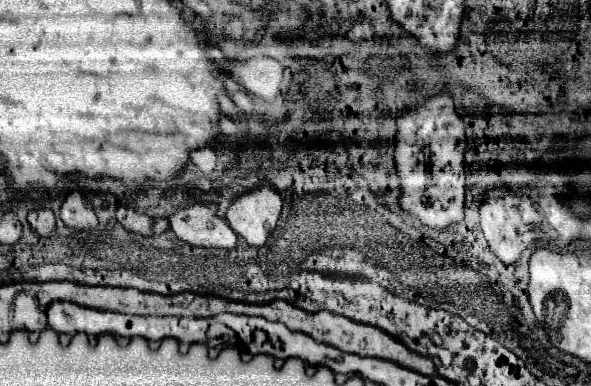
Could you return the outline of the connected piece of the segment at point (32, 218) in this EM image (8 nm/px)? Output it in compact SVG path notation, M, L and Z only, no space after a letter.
M32 210L28 214L28 224L32 226L32 230L42 236L42 238L50 238L50 234L54 232L56 220L52 210Z

